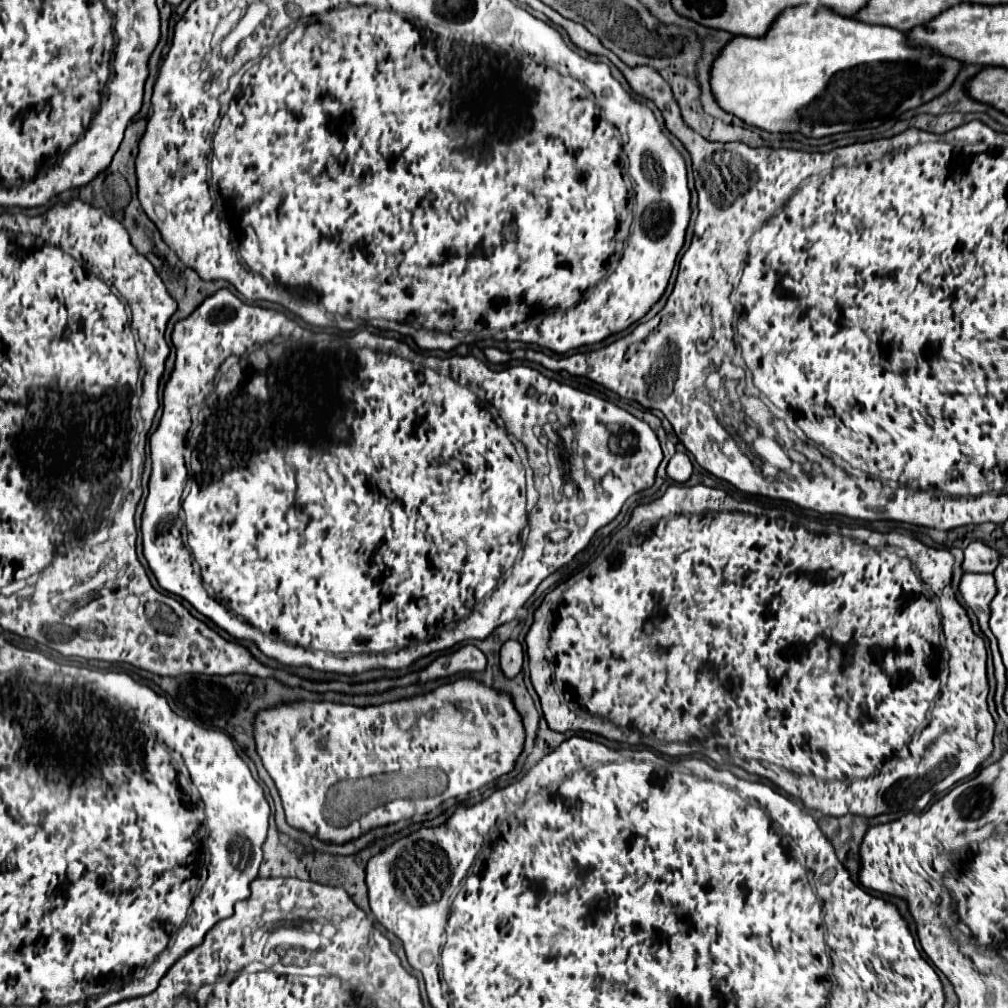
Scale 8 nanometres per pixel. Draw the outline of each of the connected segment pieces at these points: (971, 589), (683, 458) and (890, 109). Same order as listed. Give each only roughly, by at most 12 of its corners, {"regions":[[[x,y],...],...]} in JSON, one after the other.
{"regions":[[[964,573],[960,593],[978,617],[984,635],[990,601],[996,595],[994,575]],[[676,453],[668,463],[668,477],[686,483],[692,475],[692,461]],[[828,7],[786,9],[714,63],[770,133],[876,127],[962,61]]]}

